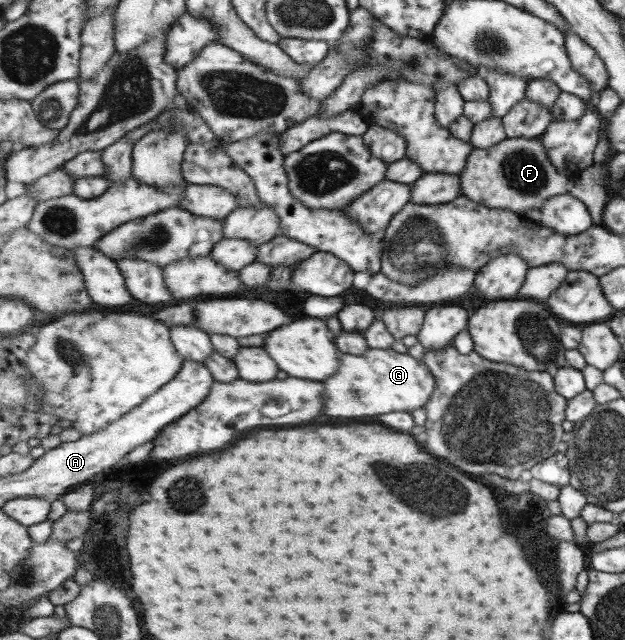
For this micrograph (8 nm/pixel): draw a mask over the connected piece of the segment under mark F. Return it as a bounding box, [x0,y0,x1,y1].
[461,138,570,214]

